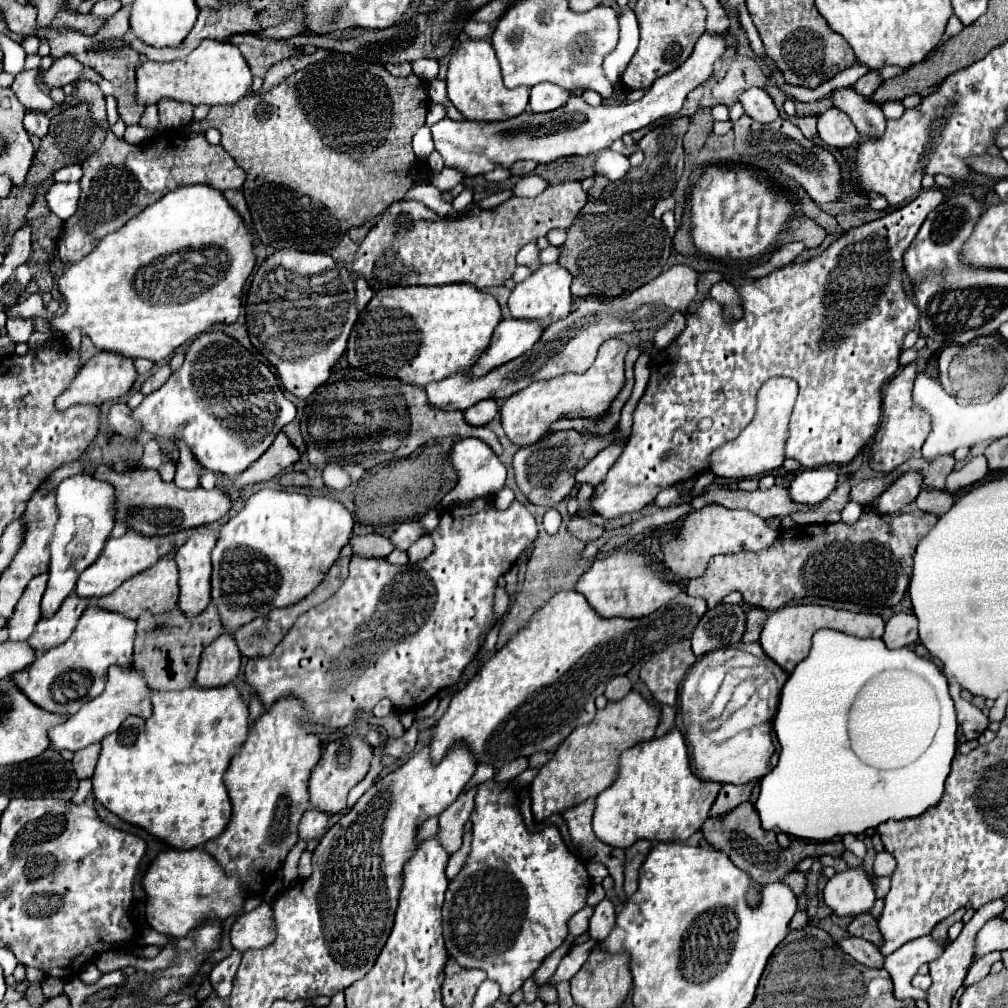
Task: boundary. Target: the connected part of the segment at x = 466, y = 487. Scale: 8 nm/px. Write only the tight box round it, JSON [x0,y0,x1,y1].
[445,437,507,507]

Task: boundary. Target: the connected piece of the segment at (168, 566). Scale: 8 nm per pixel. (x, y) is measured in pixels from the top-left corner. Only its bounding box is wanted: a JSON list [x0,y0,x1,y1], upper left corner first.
[95,557,179,619]

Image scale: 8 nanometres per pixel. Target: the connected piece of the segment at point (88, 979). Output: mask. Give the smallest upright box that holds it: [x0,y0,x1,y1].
[79,963,101,983]

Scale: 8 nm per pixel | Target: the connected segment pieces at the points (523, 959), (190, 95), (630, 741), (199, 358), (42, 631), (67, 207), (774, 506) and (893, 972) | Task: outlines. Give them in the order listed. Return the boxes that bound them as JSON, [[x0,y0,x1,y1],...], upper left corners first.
[[443,779,591,995],[137,39,253,105],[531,691,661,821],[131,331,295,477],[27,593,89,653],[45,183,81,221],[691,485,805,519],[885,935,945,999]]

